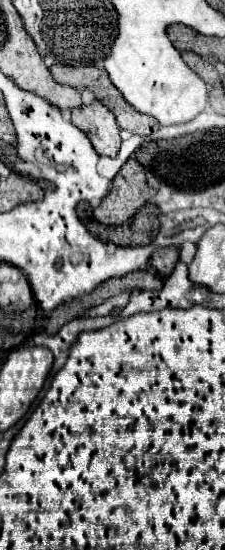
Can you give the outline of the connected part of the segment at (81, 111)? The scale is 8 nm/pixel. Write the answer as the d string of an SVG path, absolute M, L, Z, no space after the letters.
M95 99L87 107L73 109L71 123L79 127L83 133L87 133L91 145L99 155L107 155L107 157L117 155L121 145L121 137L119 137L121 129L117 127L113 113L101 101Z

